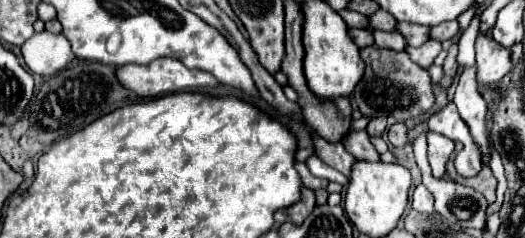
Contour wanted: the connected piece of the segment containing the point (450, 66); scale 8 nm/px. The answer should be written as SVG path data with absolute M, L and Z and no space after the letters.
M458 43L453 44L448 50L448 57L445 59L443 69L444 69L444 79L438 84L441 88L449 88L453 83L453 78L457 71L457 61L456 56L458 53Z

